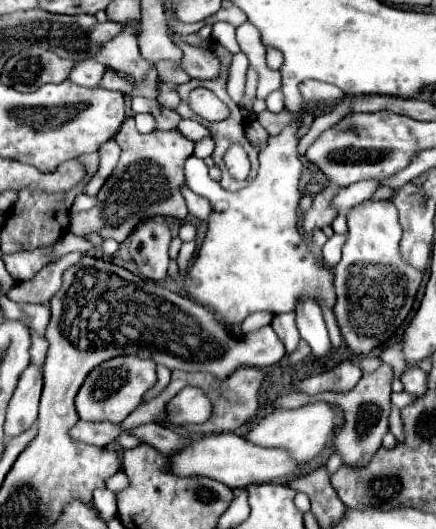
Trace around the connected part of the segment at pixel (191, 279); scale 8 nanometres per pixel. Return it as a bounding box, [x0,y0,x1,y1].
[185,126,335,324]

